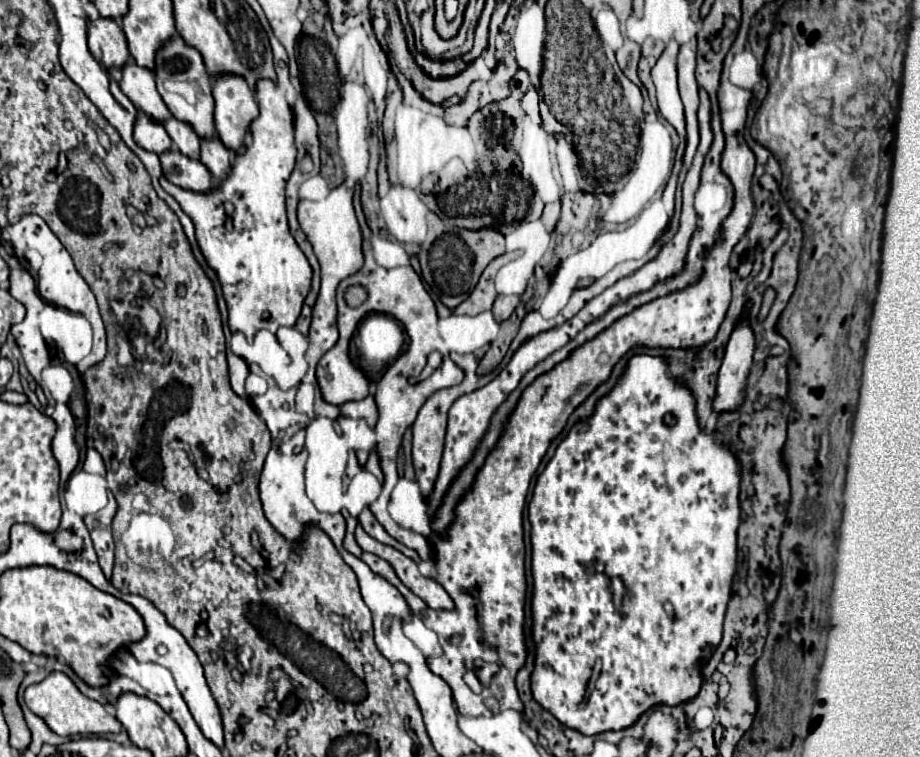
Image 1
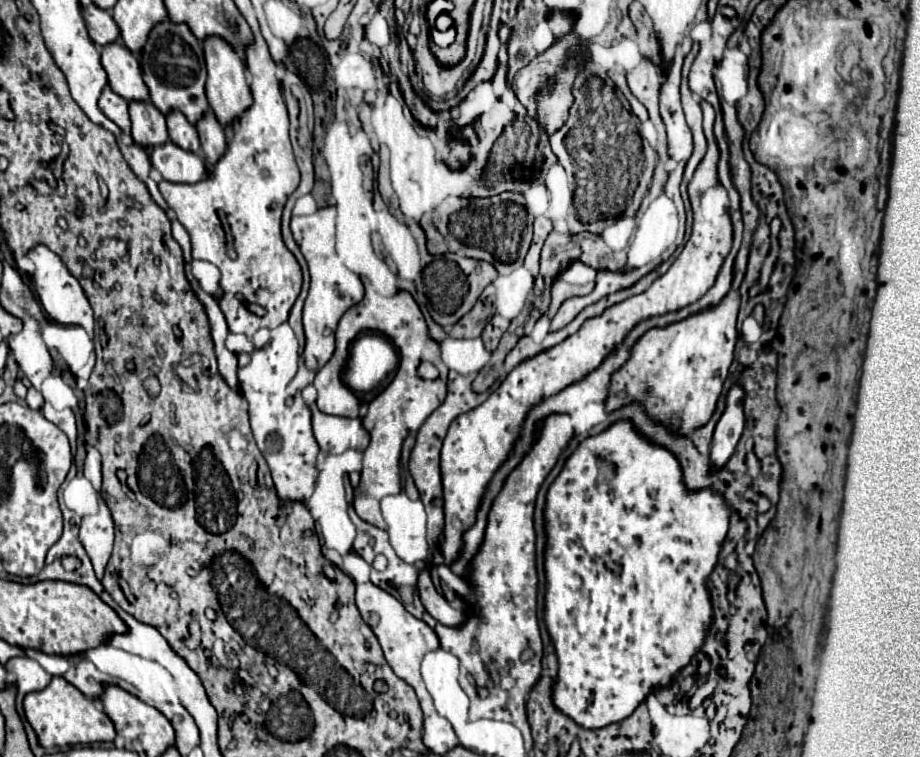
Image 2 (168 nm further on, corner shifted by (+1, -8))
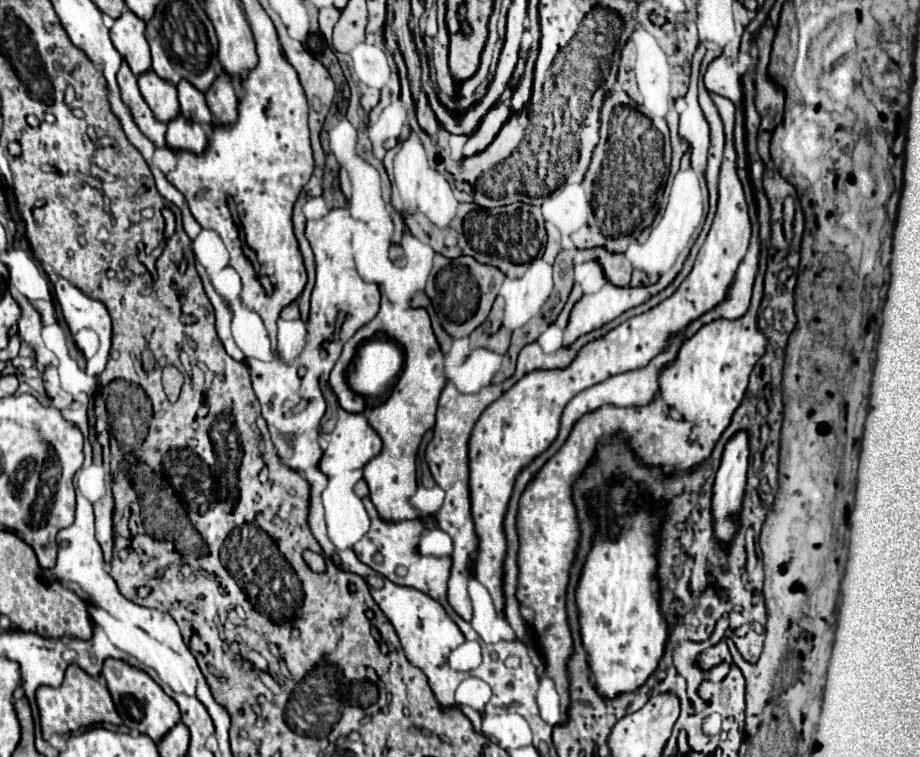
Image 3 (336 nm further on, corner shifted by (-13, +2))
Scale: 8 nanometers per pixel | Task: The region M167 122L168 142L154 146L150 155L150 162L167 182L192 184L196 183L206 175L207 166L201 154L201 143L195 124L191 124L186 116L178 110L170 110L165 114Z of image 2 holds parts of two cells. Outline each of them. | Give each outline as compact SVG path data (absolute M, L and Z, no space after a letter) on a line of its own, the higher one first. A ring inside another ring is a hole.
M170 110L165 114L169 140L190 152L201 153L201 143L195 124L191 124L186 116L178 110Z
M168 140L154 146L150 162L167 182L192 184L206 175L207 166L201 153L190 152Z

